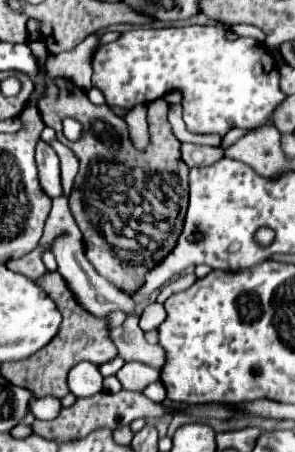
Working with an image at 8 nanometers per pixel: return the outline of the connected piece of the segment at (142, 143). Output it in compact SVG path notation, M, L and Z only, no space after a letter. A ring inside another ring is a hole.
M135 106L125 116L125 122L129 126L129 134L133 138L133 144L139 150L145 148L149 143L149 132L147 122L147 106Z

